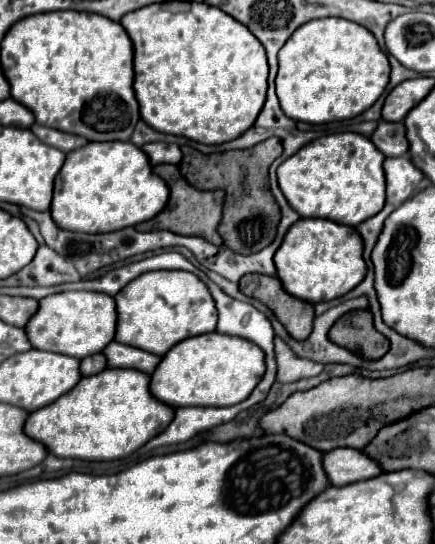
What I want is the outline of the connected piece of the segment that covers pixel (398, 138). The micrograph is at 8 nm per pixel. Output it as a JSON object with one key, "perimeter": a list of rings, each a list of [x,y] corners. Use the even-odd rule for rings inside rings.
{"perimeter":[[[381,120],[377,130],[373,132],[371,140],[387,158],[409,154],[409,142],[405,136],[405,124],[403,122],[393,124],[393,122]]]}

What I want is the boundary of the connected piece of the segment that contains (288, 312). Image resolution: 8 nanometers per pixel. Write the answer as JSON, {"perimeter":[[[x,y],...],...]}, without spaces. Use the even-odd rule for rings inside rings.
{"perimeter":[[[247,274],[239,280],[239,290],[245,296],[253,296],[267,308],[271,308],[295,340],[303,340],[311,334],[315,320],[313,304],[285,292],[279,278],[265,274]]]}

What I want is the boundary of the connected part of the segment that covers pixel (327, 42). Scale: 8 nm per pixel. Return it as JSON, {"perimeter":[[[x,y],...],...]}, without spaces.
{"perimeter":[[[343,18],[311,20],[279,50],[277,98],[293,120],[309,124],[349,120],[375,104],[389,84],[389,70],[387,54],[367,28]]]}

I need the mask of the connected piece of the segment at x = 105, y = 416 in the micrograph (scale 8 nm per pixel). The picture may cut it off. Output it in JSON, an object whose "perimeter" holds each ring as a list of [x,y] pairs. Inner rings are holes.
{"perimeter":[[[105,368],[95,376],[79,380],[71,392],[53,404],[29,414],[25,432],[59,458],[117,460],[133,454],[147,440],[155,438],[173,418],[175,408],[155,400],[145,372],[133,368]]]}

